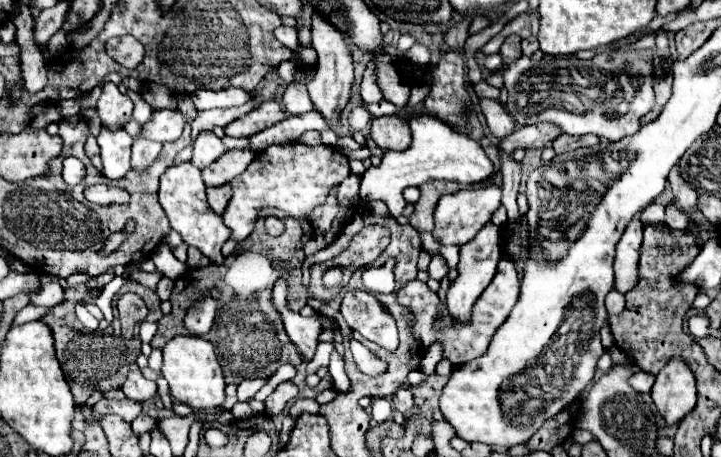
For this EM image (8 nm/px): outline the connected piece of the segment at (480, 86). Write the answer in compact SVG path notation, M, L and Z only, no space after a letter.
M479 81L475 85L475 95L477 97L491 97L491 99L497 99L499 97L499 89L491 87L487 81Z

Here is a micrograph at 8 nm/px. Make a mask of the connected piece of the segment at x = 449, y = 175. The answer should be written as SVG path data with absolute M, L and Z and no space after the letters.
M421 113L411 115L407 119L411 129L411 145L405 151L387 151L381 163L375 167L367 167L365 175L361 177L361 199L363 201L383 201L387 205L390 215L397 218L402 215L407 203L401 195L409 185L421 185L429 179L445 179L455 181L459 185L475 185L491 179L495 175L495 165L485 155L483 147L469 139L465 133L455 131L453 127L445 125L441 119Z

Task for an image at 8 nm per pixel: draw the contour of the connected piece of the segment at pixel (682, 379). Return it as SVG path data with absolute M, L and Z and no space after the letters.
M671 357L657 373L651 397L667 425L679 423L689 411L693 411L697 403L695 375L683 357Z

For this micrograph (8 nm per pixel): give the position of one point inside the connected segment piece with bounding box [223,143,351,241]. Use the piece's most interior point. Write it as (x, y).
(295, 178)

